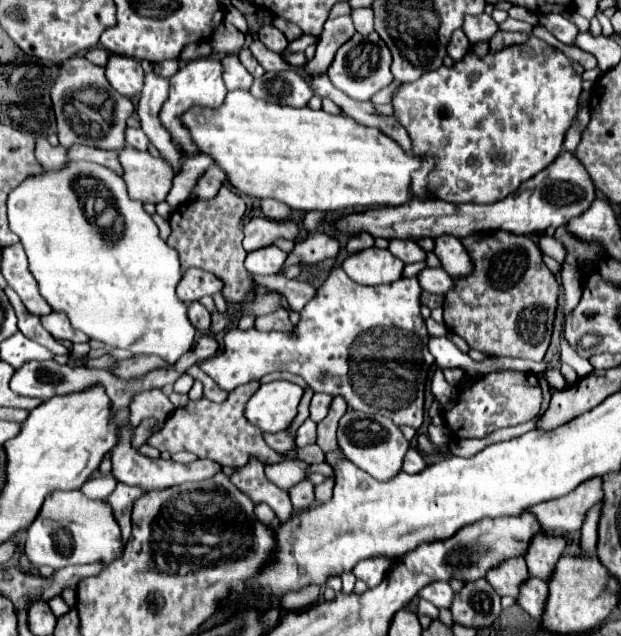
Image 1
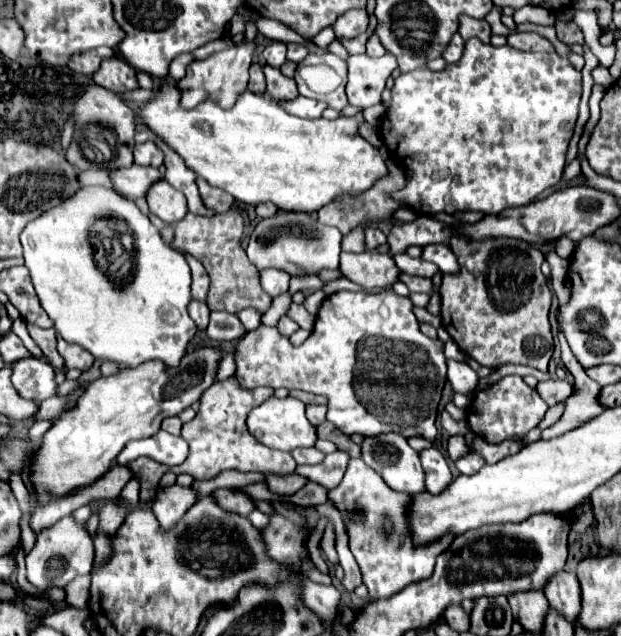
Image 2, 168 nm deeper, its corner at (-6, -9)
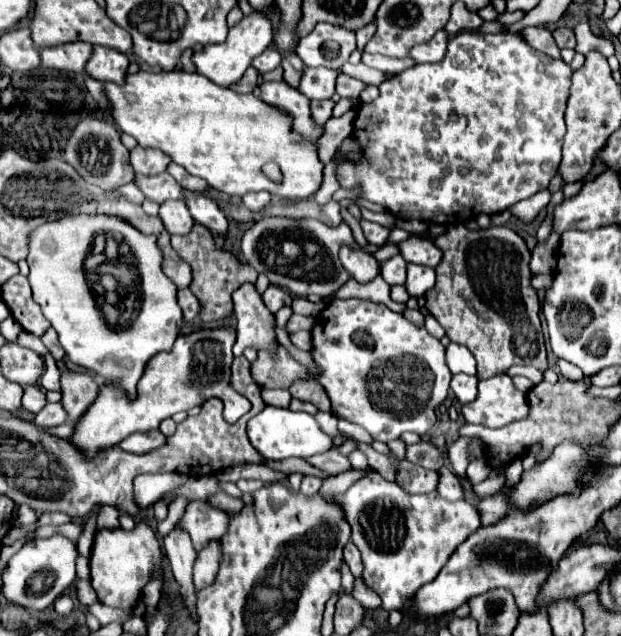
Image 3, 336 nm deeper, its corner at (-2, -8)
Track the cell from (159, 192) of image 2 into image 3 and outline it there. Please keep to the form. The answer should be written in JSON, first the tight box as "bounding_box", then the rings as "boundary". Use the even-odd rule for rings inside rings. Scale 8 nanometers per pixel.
{"bounding_box":[159,201,193,235],"boundary":[[[165,201],[159,207],[159,217],[163,219],[163,225],[169,233],[177,233],[177,235],[185,235],[191,231],[193,227],[193,217],[187,211],[187,205],[183,201]]]}

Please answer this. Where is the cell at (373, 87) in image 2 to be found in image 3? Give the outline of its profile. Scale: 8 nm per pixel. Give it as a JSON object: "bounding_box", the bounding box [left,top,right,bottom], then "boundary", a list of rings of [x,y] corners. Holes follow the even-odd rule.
{"bounding_box":[337,73,367,111],"boundary":[[[339,73],[337,77],[337,93],[339,97],[343,99],[355,99],[357,105],[353,107],[353,111],[359,109],[361,105],[361,91],[367,87],[367,83],[363,83],[361,79],[355,79],[355,77],[349,77],[345,73]]]}

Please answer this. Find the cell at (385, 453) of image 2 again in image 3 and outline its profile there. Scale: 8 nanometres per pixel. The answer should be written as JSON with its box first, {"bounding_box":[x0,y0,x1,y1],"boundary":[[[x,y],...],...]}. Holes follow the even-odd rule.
{"bounding_box":[387,453,437,493],"boundary":[[[393,453],[387,455],[395,467],[395,483],[409,493],[431,493],[437,489],[437,471],[413,465],[409,459],[397,459]]]}

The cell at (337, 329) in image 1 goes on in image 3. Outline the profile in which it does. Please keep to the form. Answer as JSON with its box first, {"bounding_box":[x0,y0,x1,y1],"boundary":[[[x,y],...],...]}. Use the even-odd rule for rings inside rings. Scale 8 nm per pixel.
{"bounding_box":[251,297,451,443],"boundary":[[[335,297],[335,299],[329,301],[327,307],[321,311],[321,317],[317,319],[317,323],[315,323],[313,329],[311,329],[311,335],[313,335],[313,341],[311,341],[311,359],[313,359],[315,367],[321,369],[319,375],[311,375],[311,371],[309,371],[305,365],[301,365],[297,359],[293,359],[291,353],[279,343],[279,347],[275,347],[273,353],[269,353],[269,351],[259,351],[257,359],[251,363],[251,377],[253,377],[253,381],[255,381],[261,389],[289,389],[289,387],[291,387],[295,381],[299,381],[299,379],[301,379],[301,381],[319,381],[319,385],[327,391],[327,395],[329,395],[329,399],[331,399],[331,413],[333,413],[335,417],[345,419],[345,421],[351,421],[351,423],[355,423],[355,425],[361,425],[375,441],[383,441],[383,443],[389,443],[389,441],[401,437],[401,433],[405,433],[405,431],[411,431],[411,433],[417,433],[417,435],[425,435],[425,433],[435,425],[435,421],[437,421],[435,409],[437,409],[437,407],[445,401],[445,397],[447,397],[449,381],[451,381],[451,371],[449,371],[449,367],[445,365],[445,347],[441,345],[439,339],[431,337],[423,327],[411,325],[401,313],[391,311],[389,307],[385,307],[385,305],[381,305],[381,303],[371,303],[371,301],[365,301],[365,299],[337,299],[337,297]]]}

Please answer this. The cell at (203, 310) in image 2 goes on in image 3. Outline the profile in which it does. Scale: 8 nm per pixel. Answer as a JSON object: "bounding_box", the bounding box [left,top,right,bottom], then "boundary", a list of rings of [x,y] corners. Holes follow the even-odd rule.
{"bounding_box":[177,289,201,321],"boundary":[[[179,289],[177,293],[177,301],[179,301],[179,307],[183,309],[183,317],[185,321],[193,321],[199,311],[201,311],[201,303],[197,301],[197,297],[189,291],[189,289]]]}

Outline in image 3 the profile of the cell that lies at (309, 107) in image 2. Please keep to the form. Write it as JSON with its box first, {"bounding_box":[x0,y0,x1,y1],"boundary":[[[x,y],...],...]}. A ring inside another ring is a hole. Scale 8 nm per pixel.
{"bounding_box":[311,101,333,125],"boundary":[[[311,101],[311,117],[315,123],[325,125],[331,119],[331,109],[333,109],[333,101]]]}

